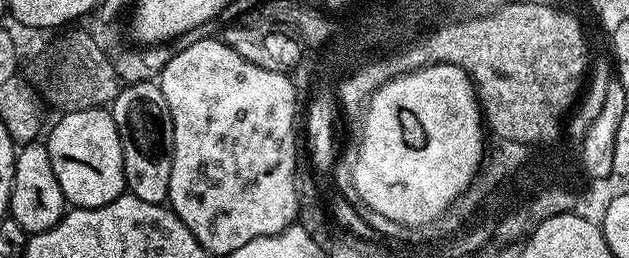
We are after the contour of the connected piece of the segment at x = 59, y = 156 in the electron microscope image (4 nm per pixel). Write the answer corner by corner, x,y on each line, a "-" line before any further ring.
107,107
78,109
65,111
60,121
46,137
50,166
54,166
54,178
58,178
58,186
62,186
65,201
72,208
97,208
114,202
114,198
125,195
124,159
122,158
122,142
118,130
114,126
114,118

